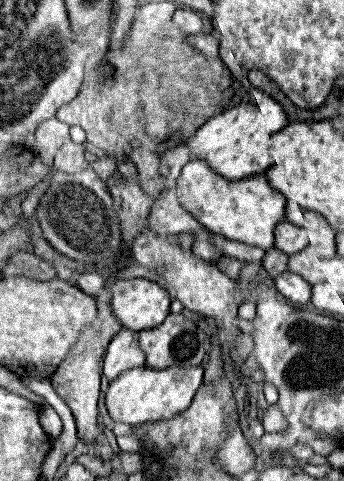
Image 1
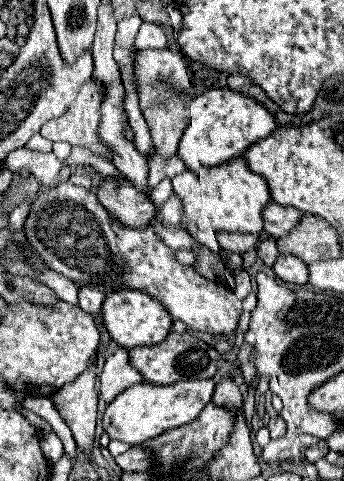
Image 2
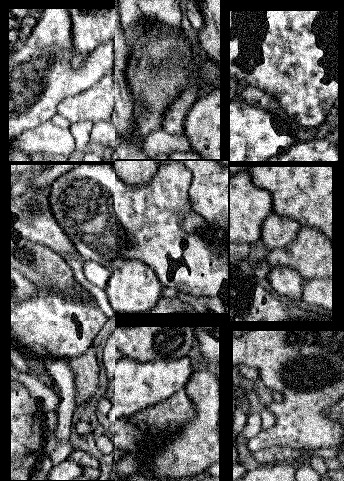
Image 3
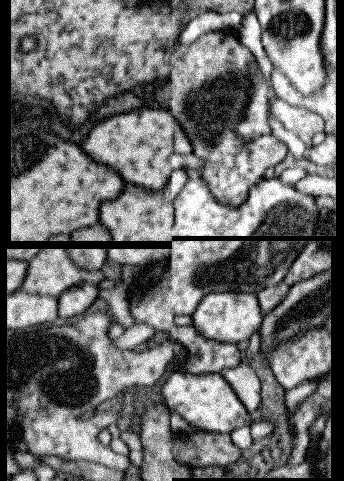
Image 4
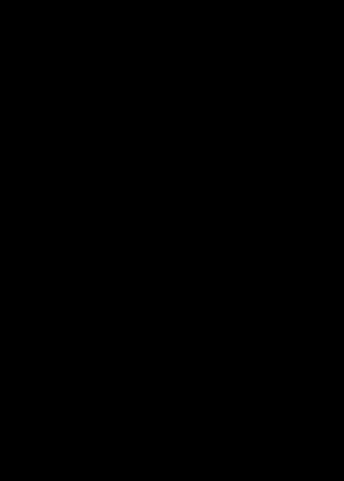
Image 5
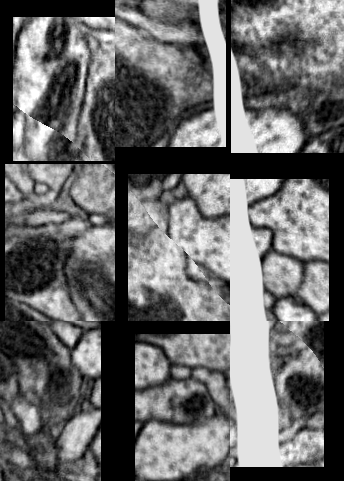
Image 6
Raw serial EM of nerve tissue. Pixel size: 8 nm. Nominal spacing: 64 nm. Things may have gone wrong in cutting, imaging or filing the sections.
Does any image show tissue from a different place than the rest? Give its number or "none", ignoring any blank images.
none

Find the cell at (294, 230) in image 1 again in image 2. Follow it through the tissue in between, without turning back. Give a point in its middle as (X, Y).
(278, 221)

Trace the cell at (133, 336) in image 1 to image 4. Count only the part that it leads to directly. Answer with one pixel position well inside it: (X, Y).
(245, 386)

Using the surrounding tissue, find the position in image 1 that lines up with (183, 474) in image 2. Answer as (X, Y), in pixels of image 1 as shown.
(173, 461)

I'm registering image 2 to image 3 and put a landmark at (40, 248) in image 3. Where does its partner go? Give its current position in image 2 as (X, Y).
(29, 279)

